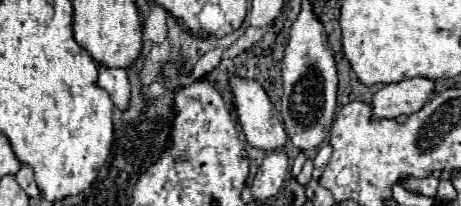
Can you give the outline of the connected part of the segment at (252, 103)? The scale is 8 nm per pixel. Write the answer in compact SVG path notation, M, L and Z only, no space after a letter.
M231 76L229 86L231 86L231 92L235 96L235 108L237 108L239 124L243 128L243 134L245 134L247 142L251 146L267 150L267 152L273 150L273 148L283 148L285 140L287 140L287 134L283 130L283 118L273 108L273 102L269 100L263 86L257 80L249 80L249 78L243 78L243 76Z

